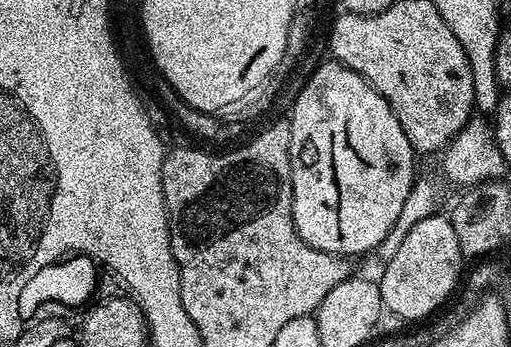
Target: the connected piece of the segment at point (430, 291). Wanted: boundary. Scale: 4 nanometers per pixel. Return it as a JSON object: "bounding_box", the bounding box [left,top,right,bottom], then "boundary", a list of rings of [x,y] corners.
{"bounding_box":[378,216,464,323],"boundary":[[[438,216],[420,219],[420,223],[416,223],[408,235],[404,235],[400,247],[396,247],[396,255],[385,262],[386,270],[378,281],[385,312],[395,313],[406,321],[412,321],[410,323],[418,323],[437,314],[459,288],[464,273],[464,258],[450,218]]]}

